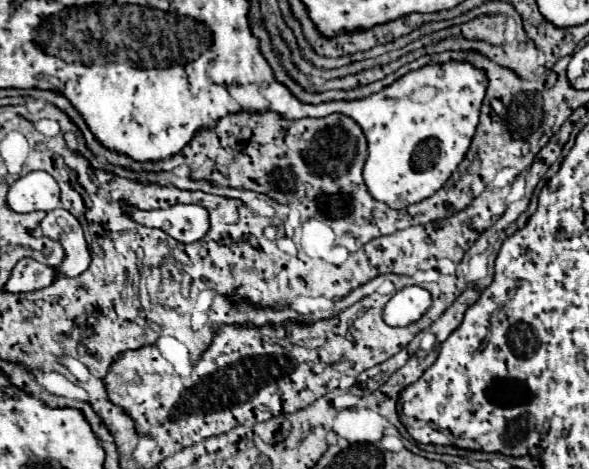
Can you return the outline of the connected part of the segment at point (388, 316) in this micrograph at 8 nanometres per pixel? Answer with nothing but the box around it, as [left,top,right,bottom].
[383,286,431,326]

